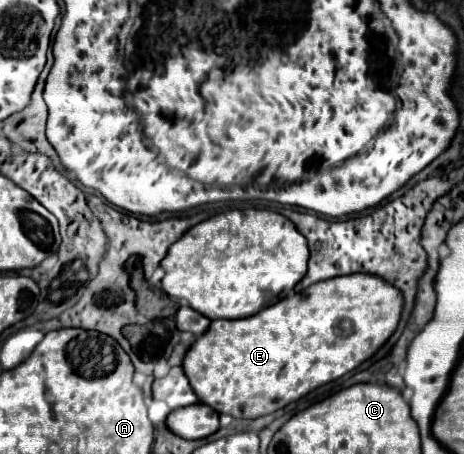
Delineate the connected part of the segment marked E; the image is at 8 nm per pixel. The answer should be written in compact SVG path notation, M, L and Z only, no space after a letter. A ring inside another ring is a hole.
M370 273L332 277L330 281L318 281L318 285L310 285L310 289L280 299L278 303L262 309L252 317L234 321L212 321L208 331L200 335L186 353L182 367L200 403L206 403L218 413L228 413L238 419L256 419L274 413L292 401L298 401L320 385L336 381L344 373L356 369L360 363L370 359L396 331L402 309L402 291L394 289L394 285L386 285L382 277L370 277ZM204 365L210 365L210 369L206 371ZM212 365L218 365L218 375L214 373Z

